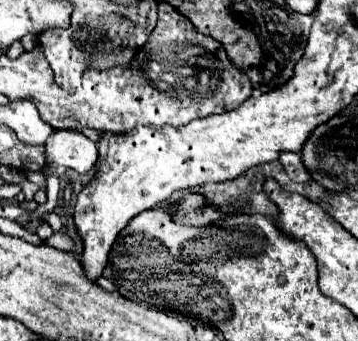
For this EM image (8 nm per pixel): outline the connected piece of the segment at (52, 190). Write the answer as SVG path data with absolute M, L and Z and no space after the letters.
M51 175L47 177L46 193L47 201L44 204L39 205L31 214L25 214L16 219L21 225L34 220L39 219L43 214L54 211L58 203L58 198L61 190L61 185L58 176Z

